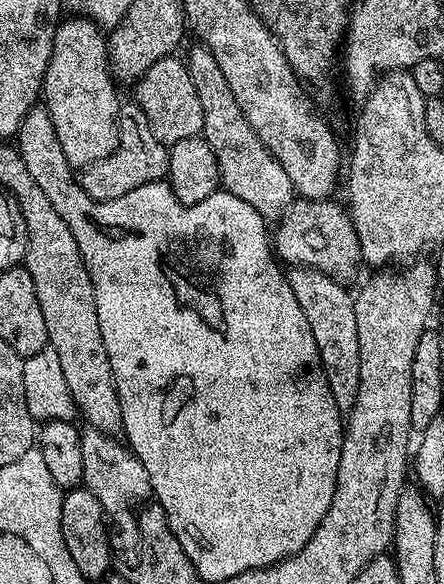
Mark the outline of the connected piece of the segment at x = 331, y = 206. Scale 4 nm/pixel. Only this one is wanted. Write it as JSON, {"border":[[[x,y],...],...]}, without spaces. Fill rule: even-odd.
{"border":[[[334,199],[323,203],[307,201],[298,204],[288,218],[288,223],[289,237],[294,245],[292,248],[298,254],[311,259],[311,263],[319,263],[319,267],[323,267],[323,271],[333,276],[344,289],[352,291],[357,288],[367,268],[367,251],[355,219],[344,200]]]}

